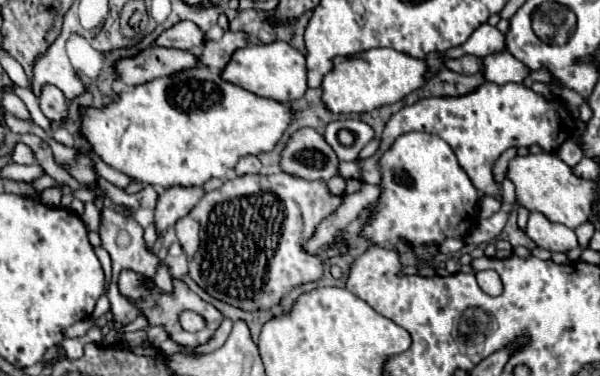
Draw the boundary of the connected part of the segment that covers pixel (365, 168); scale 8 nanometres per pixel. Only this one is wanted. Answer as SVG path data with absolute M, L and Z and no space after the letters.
M484 83L478 91L464 97L422 99L414 105L402 107L398 113L390 117L380 137L380 149L376 151L378 155L360 161L358 165L362 183L380 183L378 161L382 153L394 143L394 139L406 131L434 133L440 139L444 139L454 149L454 155L460 167L470 177L472 185L484 195L498 197L500 187L492 179L494 159L498 159L500 153L508 147L532 147L534 143L538 143L546 153L558 151L560 145L574 133L574 119L560 99L546 99L518 83Z

